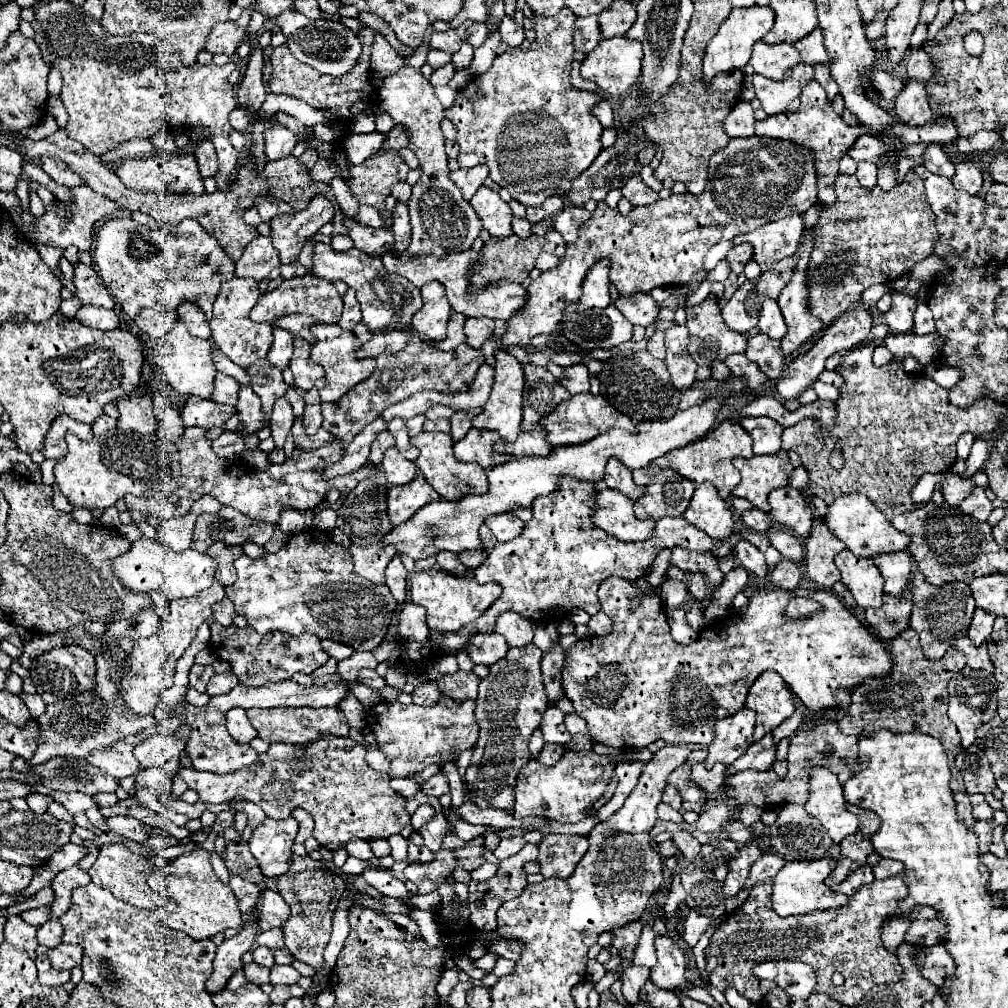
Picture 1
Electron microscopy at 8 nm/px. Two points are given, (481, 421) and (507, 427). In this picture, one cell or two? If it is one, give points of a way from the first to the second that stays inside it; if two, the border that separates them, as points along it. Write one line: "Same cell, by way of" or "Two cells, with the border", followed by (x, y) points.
Same cell, by way of (494, 422)

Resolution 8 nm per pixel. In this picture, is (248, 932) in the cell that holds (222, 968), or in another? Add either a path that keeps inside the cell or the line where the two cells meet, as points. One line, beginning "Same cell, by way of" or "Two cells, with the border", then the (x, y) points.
Same cell, by way of (242, 947)

